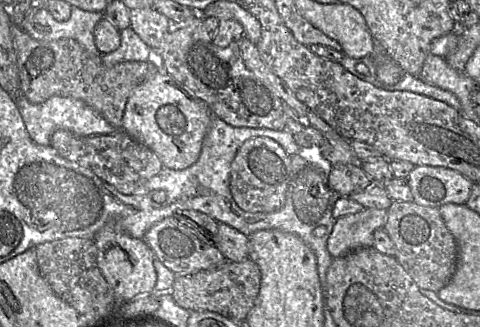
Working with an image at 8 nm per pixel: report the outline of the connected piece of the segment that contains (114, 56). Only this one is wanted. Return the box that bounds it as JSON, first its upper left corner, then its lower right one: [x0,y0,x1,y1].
[102,28,155,67]

